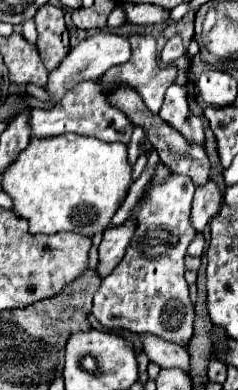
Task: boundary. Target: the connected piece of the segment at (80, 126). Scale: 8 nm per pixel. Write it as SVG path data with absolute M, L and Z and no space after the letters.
M80 82L72 90L68 90L58 104L42 110L34 108L34 112L30 114L30 126L32 126L32 136L36 138L50 138L74 132L82 136L94 136L104 142L124 142L124 144L128 144L130 132L134 128L134 124L126 118L124 112L108 104L106 96L100 92L100 86L96 82Z

